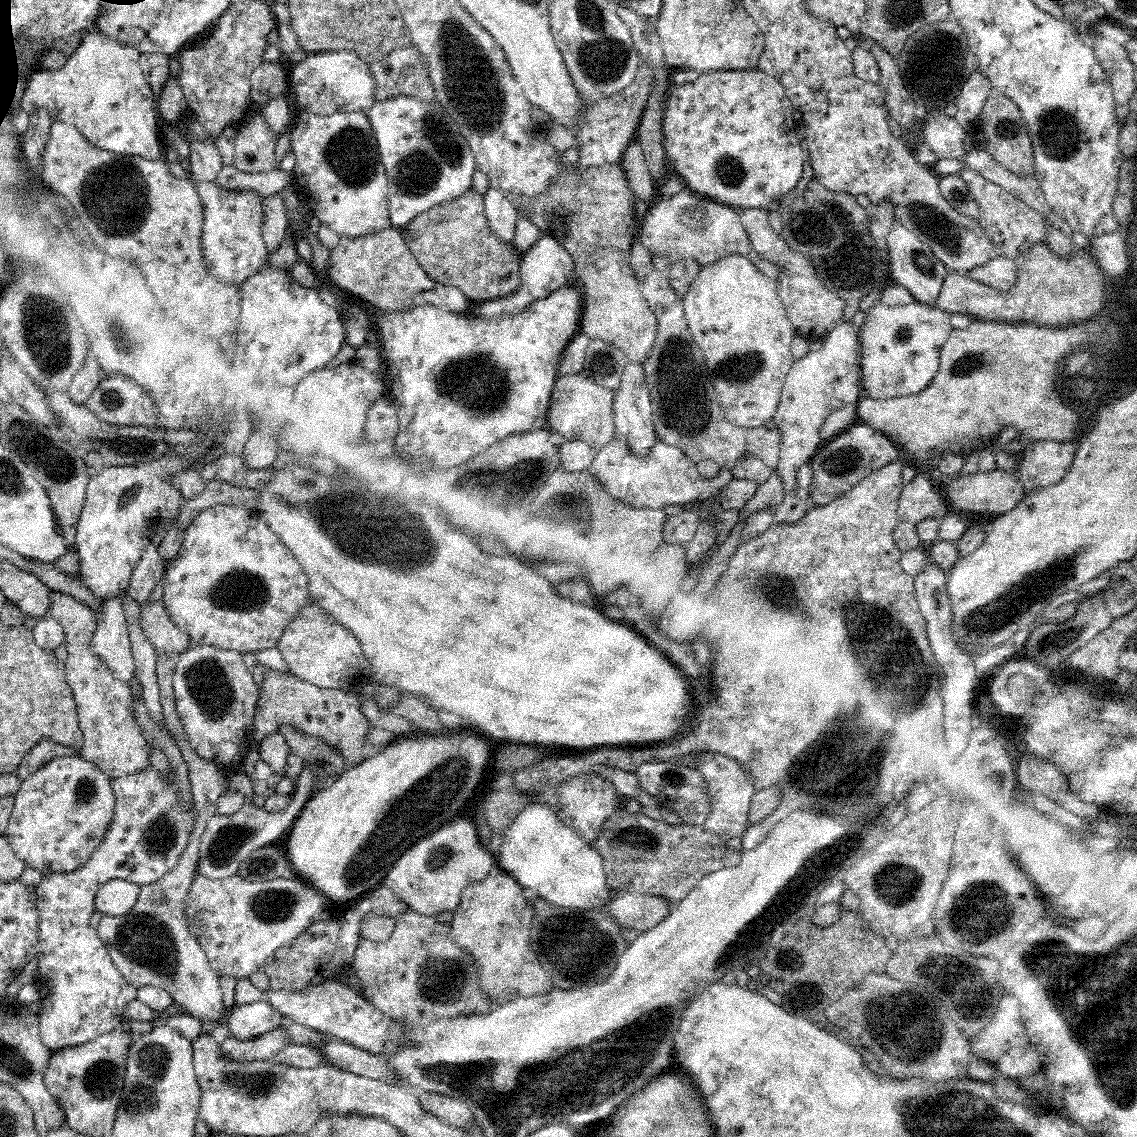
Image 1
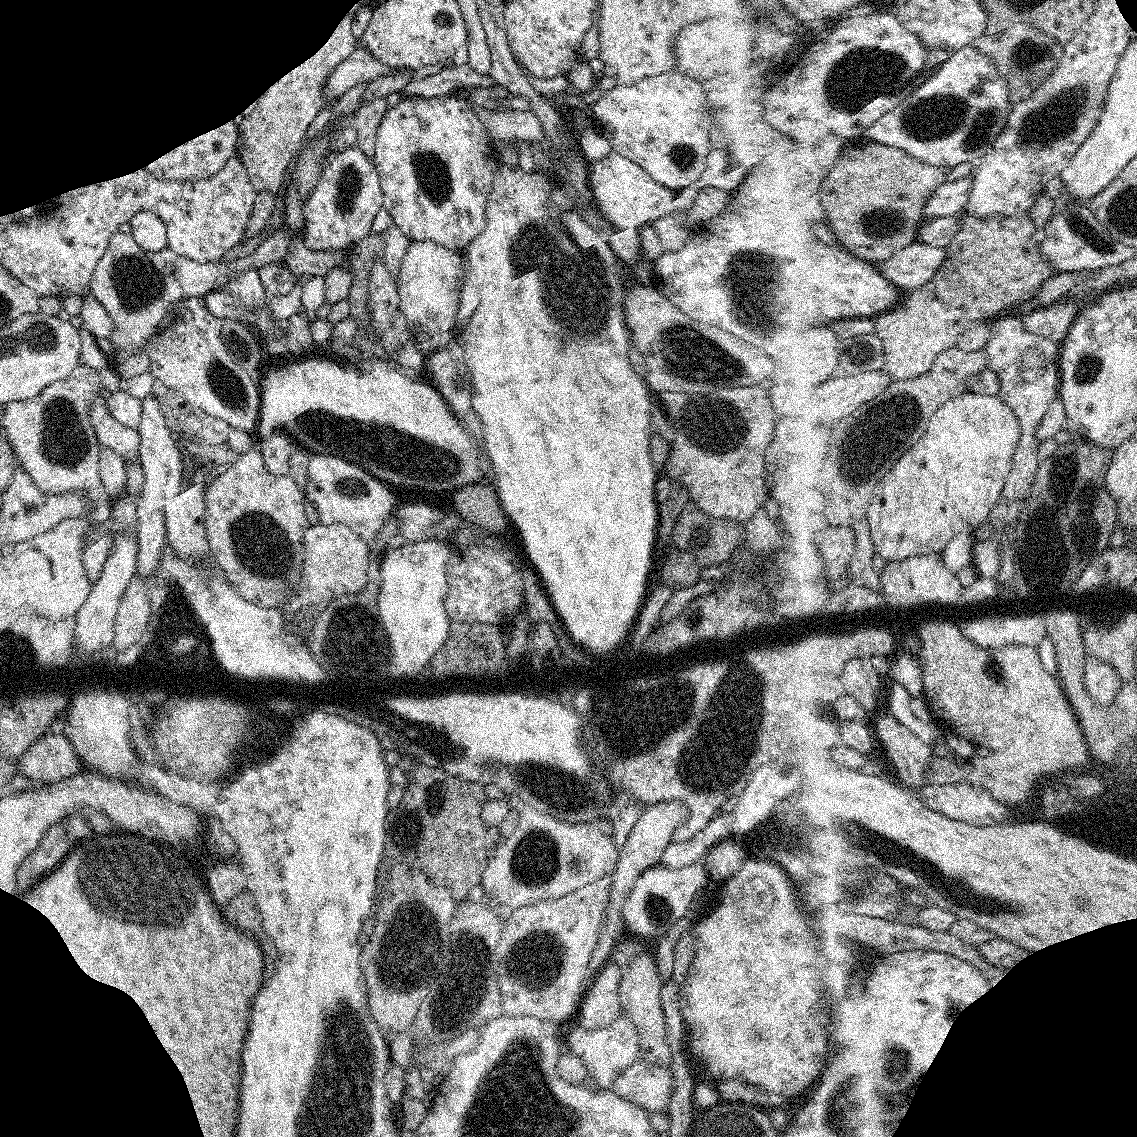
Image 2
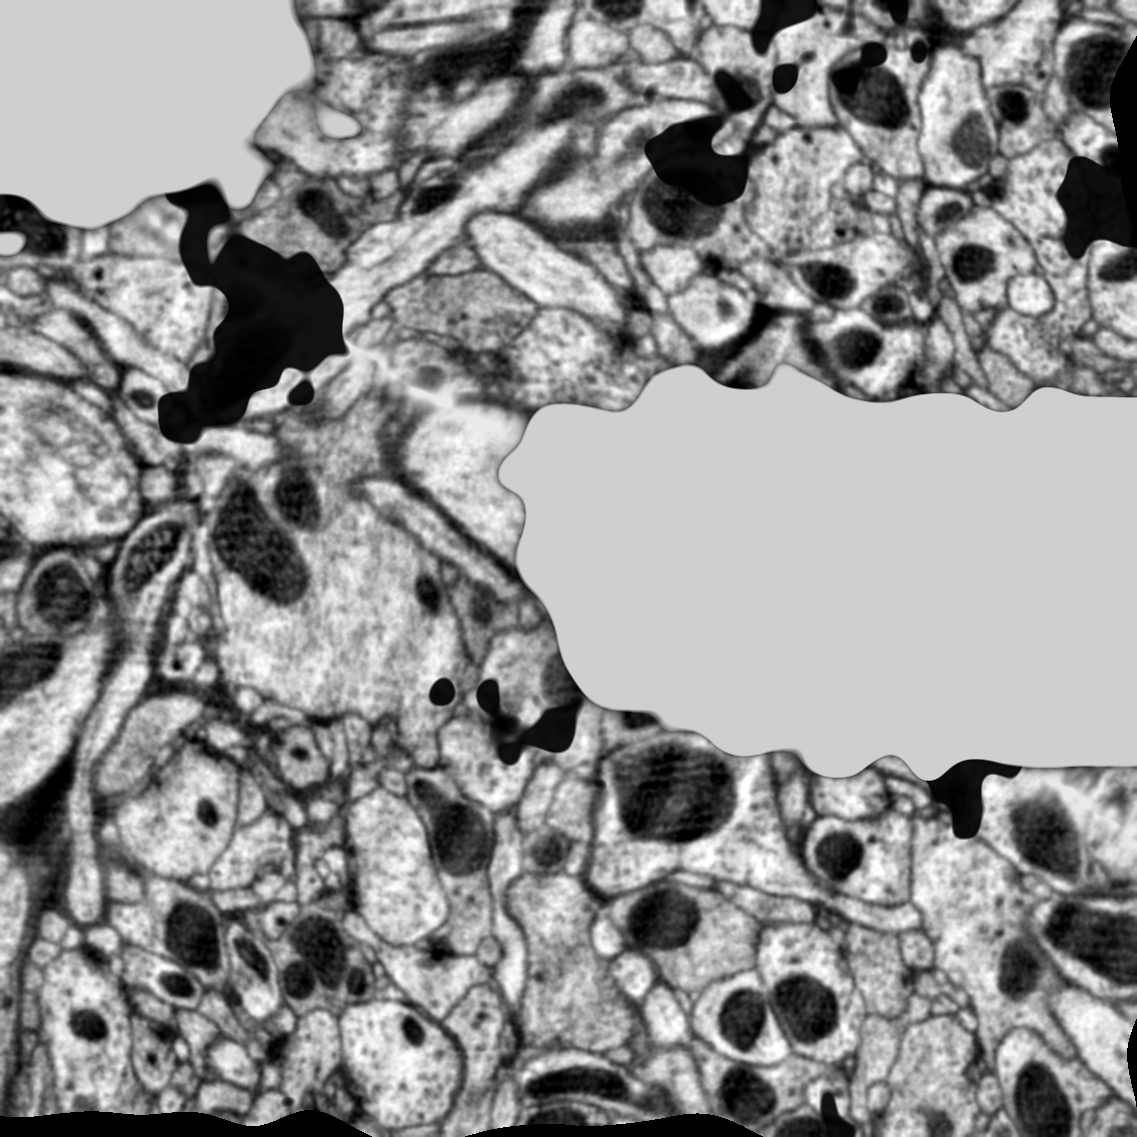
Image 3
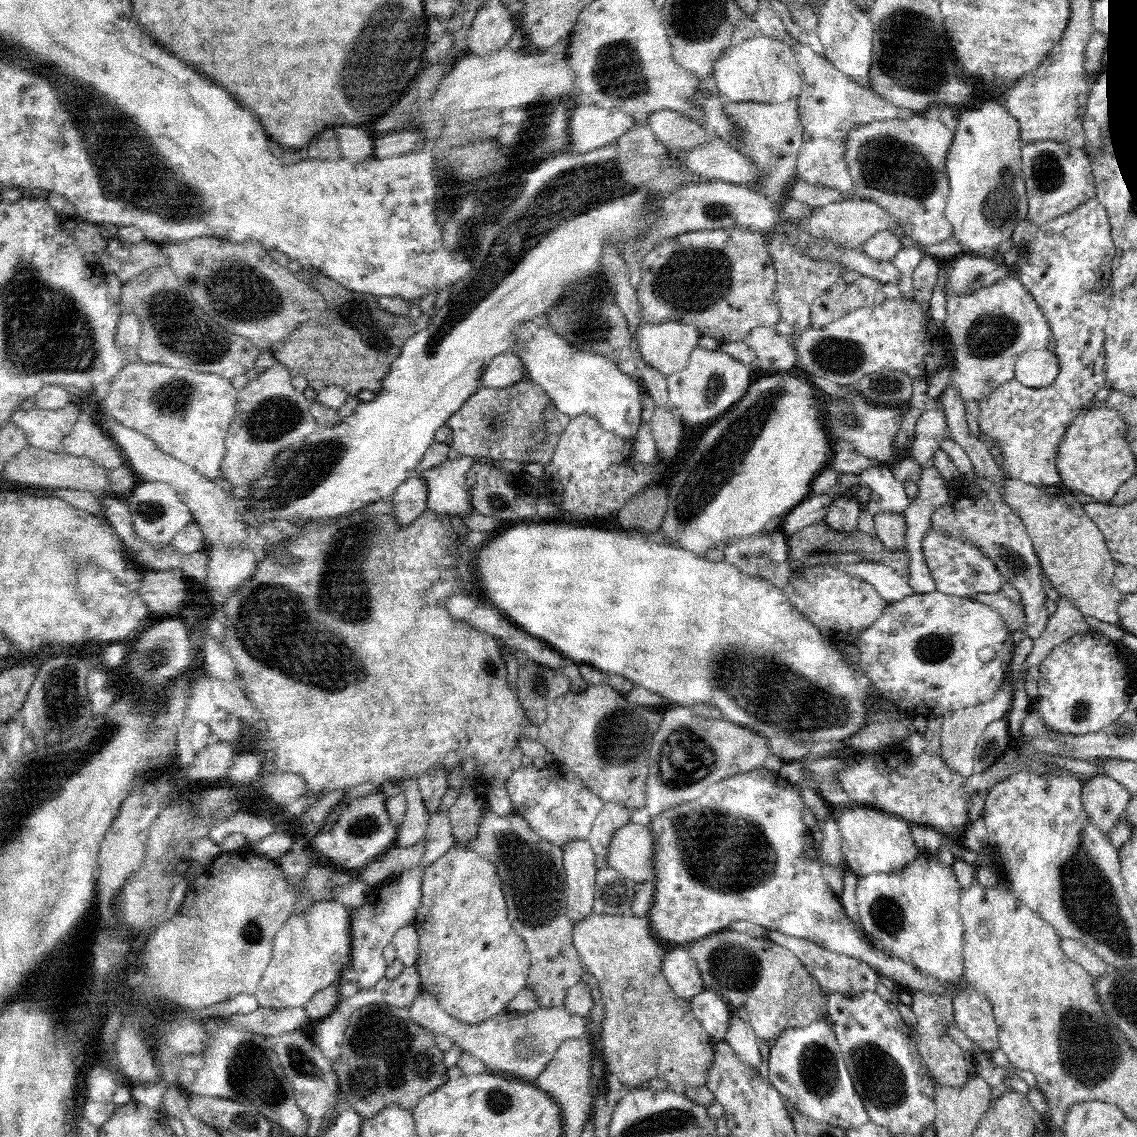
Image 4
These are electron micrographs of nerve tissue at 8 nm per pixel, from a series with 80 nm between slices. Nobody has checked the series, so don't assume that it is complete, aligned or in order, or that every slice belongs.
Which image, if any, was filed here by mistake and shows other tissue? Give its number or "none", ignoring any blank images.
none

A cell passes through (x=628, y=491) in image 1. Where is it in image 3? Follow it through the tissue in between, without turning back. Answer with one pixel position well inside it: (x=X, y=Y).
(x=491, y=769)

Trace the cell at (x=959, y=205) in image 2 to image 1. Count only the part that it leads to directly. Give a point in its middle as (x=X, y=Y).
(x=501, y=216)

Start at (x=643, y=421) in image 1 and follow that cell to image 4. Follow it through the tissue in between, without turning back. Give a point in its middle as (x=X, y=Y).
(x=580, y=861)

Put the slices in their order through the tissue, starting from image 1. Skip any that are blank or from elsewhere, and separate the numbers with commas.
1, 2, 4, 3

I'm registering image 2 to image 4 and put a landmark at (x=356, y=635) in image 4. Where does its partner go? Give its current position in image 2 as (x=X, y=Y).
(x=710, y=673)

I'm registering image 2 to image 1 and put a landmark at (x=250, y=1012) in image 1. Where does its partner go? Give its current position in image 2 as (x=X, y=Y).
(x=126, y=402)

